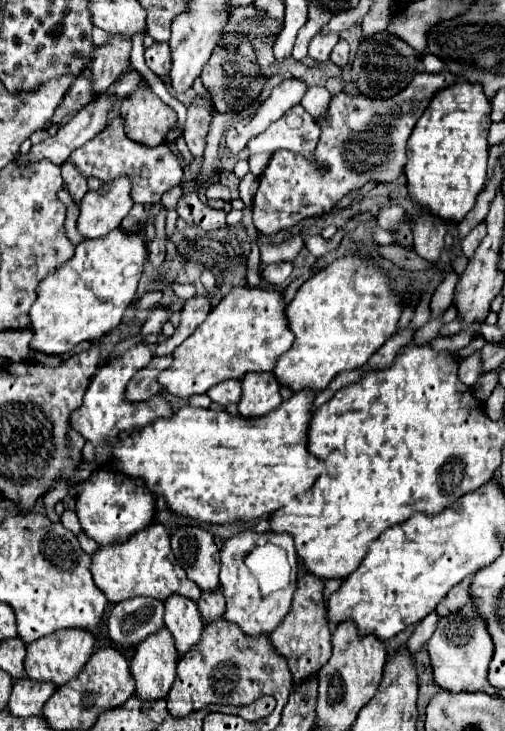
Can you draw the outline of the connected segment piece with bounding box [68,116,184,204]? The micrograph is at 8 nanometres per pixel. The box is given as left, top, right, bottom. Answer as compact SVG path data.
M120 116L114 118L96 138L92 138L90 142L86 142L78 150L74 150L68 158L68 162L74 164L82 176L86 176L86 178L94 176L104 184L118 176L130 178L130 182L132 182L130 196L136 204L146 204L146 202L158 204L162 194L174 186L180 186L182 178L184 178L184 168L182 168L176 152L172 152L166 144L150 148L150 146L130 140L128 134L124 132L124 124L122 124Z

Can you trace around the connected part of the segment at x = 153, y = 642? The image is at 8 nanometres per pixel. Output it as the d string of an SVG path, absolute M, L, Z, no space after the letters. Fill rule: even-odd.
M160 628L138 644L138 654L130 662L130 672L140 698L164 698L176 678L178 650L168 628Z

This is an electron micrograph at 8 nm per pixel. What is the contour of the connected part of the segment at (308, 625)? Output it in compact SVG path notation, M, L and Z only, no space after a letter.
M312 574L298 578L298 588L292 600L292 608L280 626L270 634L274 648L286 656L288 666L292 666L294 682L300 682L304 676L316 674L332 654L332 628L328 620L328 606L324 602L324 580Z

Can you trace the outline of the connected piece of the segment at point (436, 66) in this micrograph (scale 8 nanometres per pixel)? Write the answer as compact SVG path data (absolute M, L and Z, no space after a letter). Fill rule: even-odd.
M422 54L420 60L422 60L422 66L426 72L440 72L442 70L442 62L434 54Z

